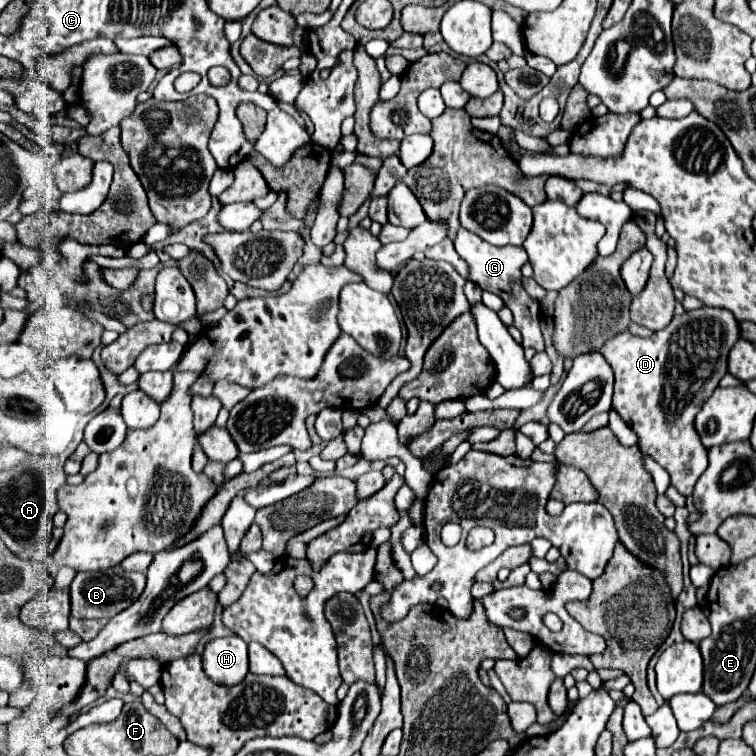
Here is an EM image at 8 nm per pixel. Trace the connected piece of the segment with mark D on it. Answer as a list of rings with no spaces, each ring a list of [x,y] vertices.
[[[702,307],[696,311],[686,311],[680,317],[674,317],[666,329],[656,331],[648,339],[642,339],[624,331],[608,339],[602,347],[602,355],[606,355],[608,363],[612,363],[614,375],[616,375],[612,407],[638,435],[640,451],[648,453],[652,459],[656,459],[658,465],[662,465],[670,473],[672,485],[684,497],[692,495],[694,483],[708,467],[706,449],[702,447],[702,441],[694,431],[694,415],[700,411],[702,403],[714,393],[714,389],[718,387],[718,381],[728,373],[726,371],[728,351],[732,349],[732,343],[738,339],[740,339],[738,321],[730,311]]]

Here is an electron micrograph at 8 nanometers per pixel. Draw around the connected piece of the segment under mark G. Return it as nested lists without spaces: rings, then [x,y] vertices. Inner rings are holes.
[[[466,229],[458,231],[454,247],[456,247],[458,255],[468,263],[468,279],[472,283],[476,283],[480,289],[486,289],[486,291],[496,293],[498,297],[502,297],[504,305],[512,311],[514,327],[524,337],[522,347],[534,347],[536,351],[544,351],[544,337],[542,337],[542,331],[540,331],[540,321],[542,321],[540,303],[536,299],[532,299],[522,287],[520,269],[528,261],[528,255],[526,255],[524,247],[512,247],[512,245],[494,247],[494,245],[478,239],[478,235],[474,235]]]

